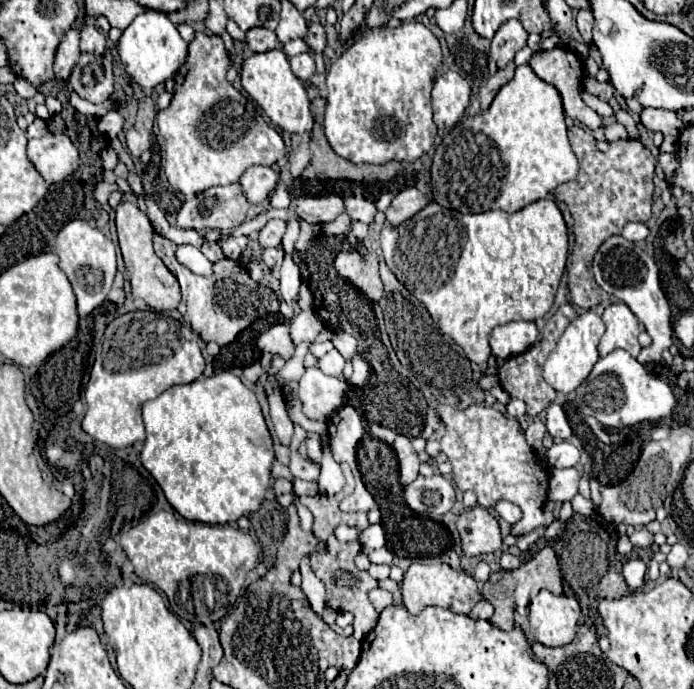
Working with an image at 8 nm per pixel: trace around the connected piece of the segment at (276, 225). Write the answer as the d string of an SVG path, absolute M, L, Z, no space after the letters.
M278 218L268 220L268 224L258 234L260 248L278 248L284 232L286 232L286 222L284 220L278 220Z

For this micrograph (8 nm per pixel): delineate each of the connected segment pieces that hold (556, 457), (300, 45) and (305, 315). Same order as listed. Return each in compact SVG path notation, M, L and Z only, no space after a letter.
M554 442L550 448L546 448L546 458L548 458L548 464L554 468L570 468L578 464L580 452L570 442L558 442L558 444Z
M296 38L296 40L290 40L288 44L284 44L284 46L282 46L282 50L286 52L286 56L288 56L288 58L292 58L292 56L296 56L296 54L306 52L306 50L308 50L308 46L306 46L306 42L304 42L302 38Z
M302 310L294 322L290 322L290 336L292 336L292 342L294 344L300 344L300 342L308 342L308 344L314 345L316 340L316 334L320 332L322 328L322 322L316 318L316 314L312 310Z

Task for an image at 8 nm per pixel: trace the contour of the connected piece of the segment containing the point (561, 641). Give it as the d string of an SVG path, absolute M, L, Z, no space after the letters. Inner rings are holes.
M540 590L530 602L530 628L534 638L544 646L566 646L576 636L580 604L574 596L556 596Z

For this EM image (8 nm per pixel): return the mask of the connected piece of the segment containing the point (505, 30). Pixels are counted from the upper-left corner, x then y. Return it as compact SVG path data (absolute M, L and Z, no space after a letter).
M520 20L504 22L491 40L488 59L494 62L497 69L503 69L508 62L514 60L516 52L526 46L528 32L520 24Z

